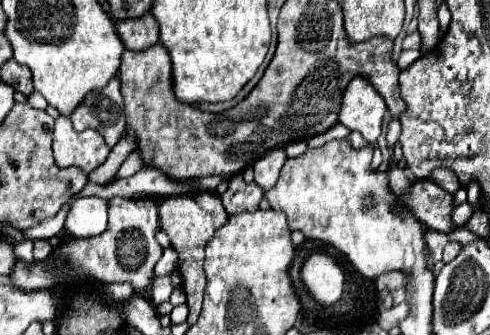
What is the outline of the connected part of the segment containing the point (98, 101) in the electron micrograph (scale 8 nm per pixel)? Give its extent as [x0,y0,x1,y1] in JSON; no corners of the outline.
[68,76,126,146]

